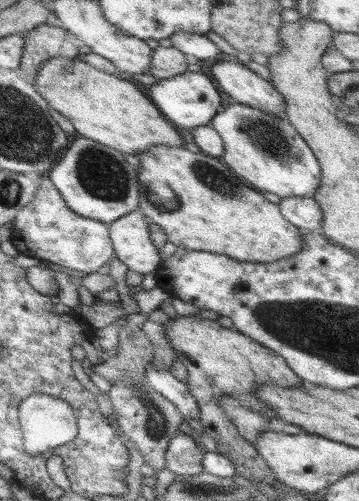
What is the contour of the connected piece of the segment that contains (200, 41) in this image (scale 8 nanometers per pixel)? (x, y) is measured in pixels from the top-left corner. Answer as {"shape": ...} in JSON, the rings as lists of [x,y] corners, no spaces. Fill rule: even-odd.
{"shape":[[[175,32],[169,38],[174,47],[183,52],[193,61],[196,60],[222,60],[222,51],[216,47],[212,40],[206,35],[199,35],[190,32]]]}

